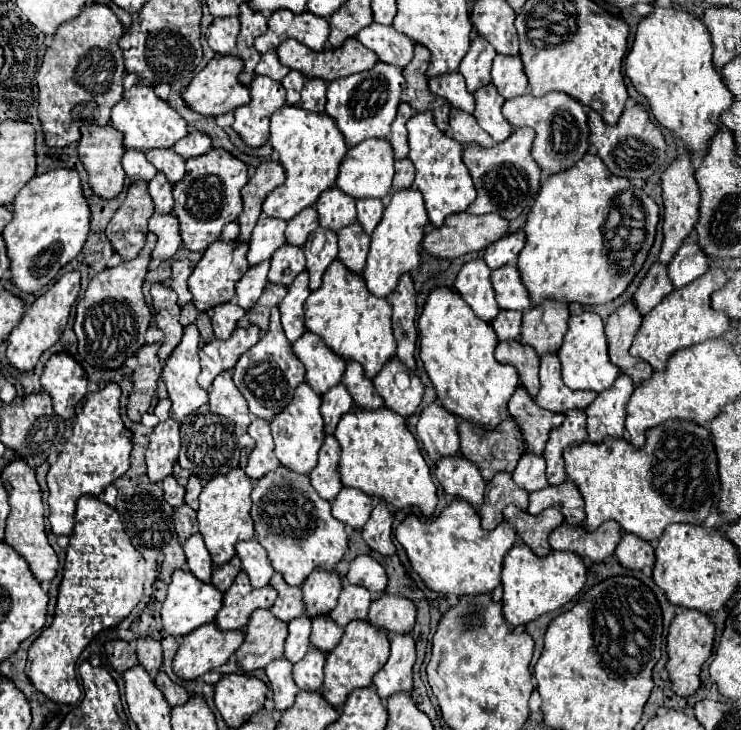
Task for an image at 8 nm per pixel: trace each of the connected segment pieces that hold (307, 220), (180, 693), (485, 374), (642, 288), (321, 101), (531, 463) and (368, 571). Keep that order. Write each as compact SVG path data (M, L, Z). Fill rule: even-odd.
M313 207L303 209L297 217L293 217L291 221L287 221L287 229L285 229L285 239L289 245L297 245L303 247L305 241L309 239L309 235L319 227L319 217L317 211Z
M159 671L159 675L155 677L155 685L163 691L163 695L171 707L177 707L177 705L183 705L185 701L189 701L189 693L181 685L175 685L163 671Z
M447 287L431 291L419 317L419 357L435 387L439 405L483 429L493 429L509 417L507 403L519 387L513 365L501 365L493 357L495 347L497 335L493 327L481 321L459 293Z
M655 263L641 281L633 297L637 311L641 315L647 315L657 305L657 301L663 301L671 291L673 291L673 283L667 277L667 265Z
M309 79L301 91L299 107L303 107L305 111L313 111L313 113L325 111L325 89L327 89L325 81Z
M525 453L513 471L513 481L517 483L517 487L529 493L545 489L549 485L545 479L545 459L541 455Z
M359 555L351 563L347 581L359 587L365 587L369 591L383 591L387 587L385 569L371 555Z

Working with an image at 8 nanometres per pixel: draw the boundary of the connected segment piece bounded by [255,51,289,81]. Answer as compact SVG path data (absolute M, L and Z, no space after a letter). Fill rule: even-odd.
M269 51L269 53L263 53L263 55L261 55L261 61L257 63L255 73L257 73L257 75L267 75L267 77L271 77L271 79L275 79L275 81L281 81L281 79L289 73L289 69L279 63L275 51Z

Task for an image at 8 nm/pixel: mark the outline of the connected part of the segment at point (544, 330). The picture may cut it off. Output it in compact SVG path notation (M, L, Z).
M543 301L539 307L523 313L519 343L533 347L537 355L557 353L567 331L567 321L567 305L559 301Z

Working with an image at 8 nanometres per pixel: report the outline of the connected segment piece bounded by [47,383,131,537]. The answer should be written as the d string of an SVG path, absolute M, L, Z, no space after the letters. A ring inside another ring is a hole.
M107 383L105 389L87 393L81 413L77 413L73 421L73 435L67 439L63 451L57 461L51 465L47 473L49 485L49 521L53 535L71 535L73 531L73 515L77 499L83 495L101 495L105 487L109 487L115 479L123 477L129 469L129 453L131 441L121 435L123 421L119 415L119 397L121 389L117 383Z

